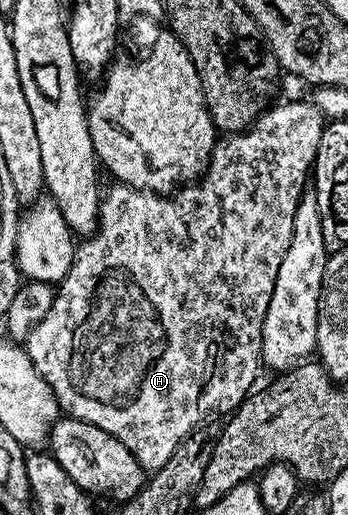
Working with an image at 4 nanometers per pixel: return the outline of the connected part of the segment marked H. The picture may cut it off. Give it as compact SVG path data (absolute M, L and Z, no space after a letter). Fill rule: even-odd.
M314 101L287 102L284 106L273 106L260 114L255 124L240 134L227 134L224 142L223 139L216 141L201 177L168 195L152 194L149 190L138 190L122 184L112 185L112 190L102 195L99 224L95 233L78 243L73 264L62 282L58 283L53 308L45 312L45 320L27 331L25 349L29 360L55 393L60 407L70 417L97 424L97 428L105 428L105 432L117 436L117 440L121 440L121 444L133 452L144 471L160 470L165 460L173 456L180 442L202 423L199 421L206 414L211 414L214 410L234 411L252 393L254 386L251 385L261 371L265 312L273 296L273 284L277 284L277 268L281 268L281 260L285 260L285 252L289 252L289 240L293 240L293 218L297 216L299 199L305 193L303 185L306 182L308 185L309 175L315 165L325 125L323 113Z

